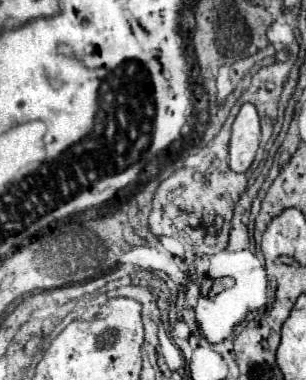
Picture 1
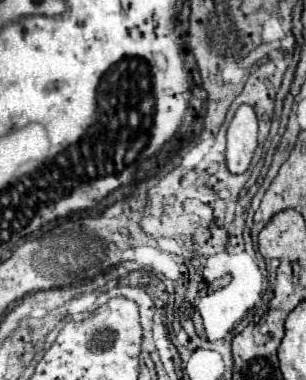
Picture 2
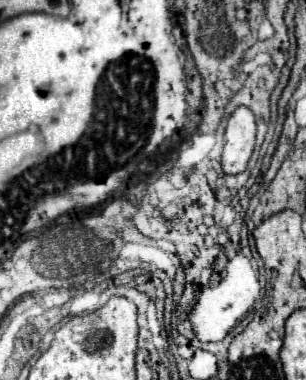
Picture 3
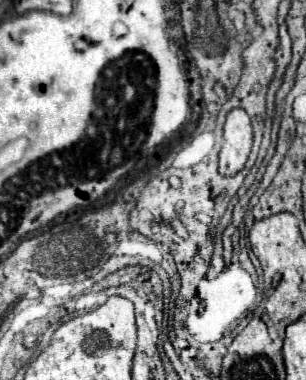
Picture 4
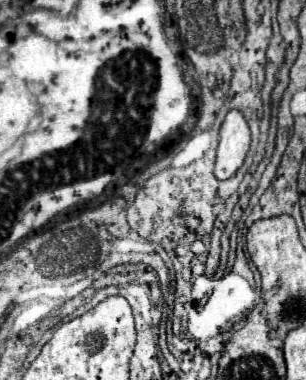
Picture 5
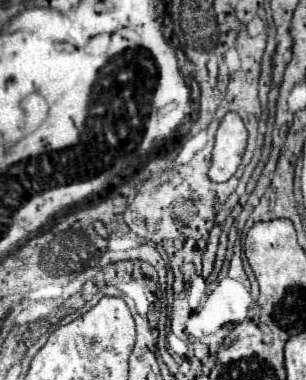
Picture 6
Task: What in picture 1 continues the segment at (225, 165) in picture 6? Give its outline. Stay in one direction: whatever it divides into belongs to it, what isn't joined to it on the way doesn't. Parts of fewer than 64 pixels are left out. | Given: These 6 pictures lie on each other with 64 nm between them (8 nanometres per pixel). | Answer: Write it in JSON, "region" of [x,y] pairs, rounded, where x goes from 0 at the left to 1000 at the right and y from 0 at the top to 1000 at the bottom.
{"region":[[[797,274],[758,326],[752,358],[752,442],[804,453],[850,379],[850,316],[830,274]]]}

